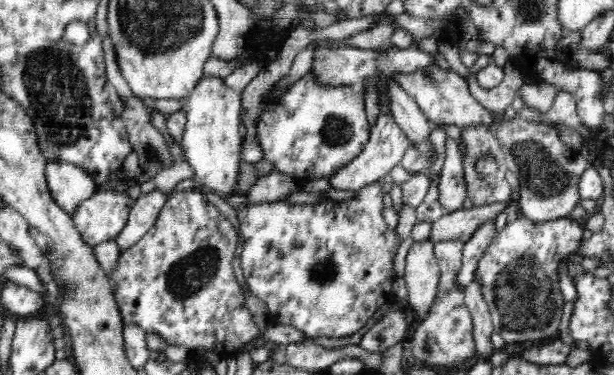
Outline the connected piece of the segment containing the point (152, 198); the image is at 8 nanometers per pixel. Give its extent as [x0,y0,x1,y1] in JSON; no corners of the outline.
[115,188,169,251]

